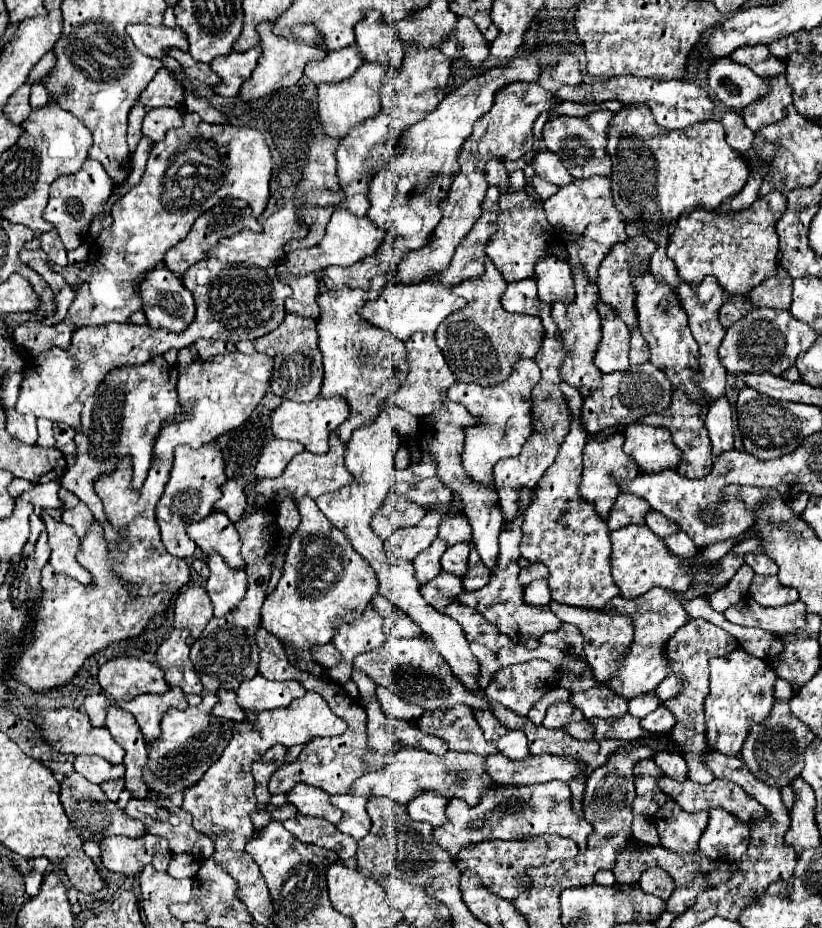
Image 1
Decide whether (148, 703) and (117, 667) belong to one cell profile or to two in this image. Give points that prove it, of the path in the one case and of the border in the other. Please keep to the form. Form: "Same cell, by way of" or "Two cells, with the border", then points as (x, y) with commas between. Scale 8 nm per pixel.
Two cells, with the border (111, 699), (129, 702), (130, 700), (136, 699), (136, 696), (139, 696), (140, 694), (164, 694), (164, 692), (168, 691), (169, 687)

